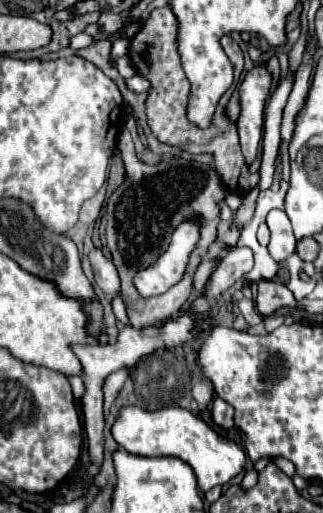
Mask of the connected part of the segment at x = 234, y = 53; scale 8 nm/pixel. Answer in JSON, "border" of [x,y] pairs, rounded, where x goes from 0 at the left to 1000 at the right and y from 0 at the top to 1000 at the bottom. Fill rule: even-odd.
{"border":[[[697,68],[697,72],[684,72],[684,92],[690,92],[690,99],[703,103],[709,119],[721,123],[728,154],[740,154],[740,146],[746,146],[746,138],[752,138],[752,103],[746,103],[740,88],[734,88],[709,68]]]}

